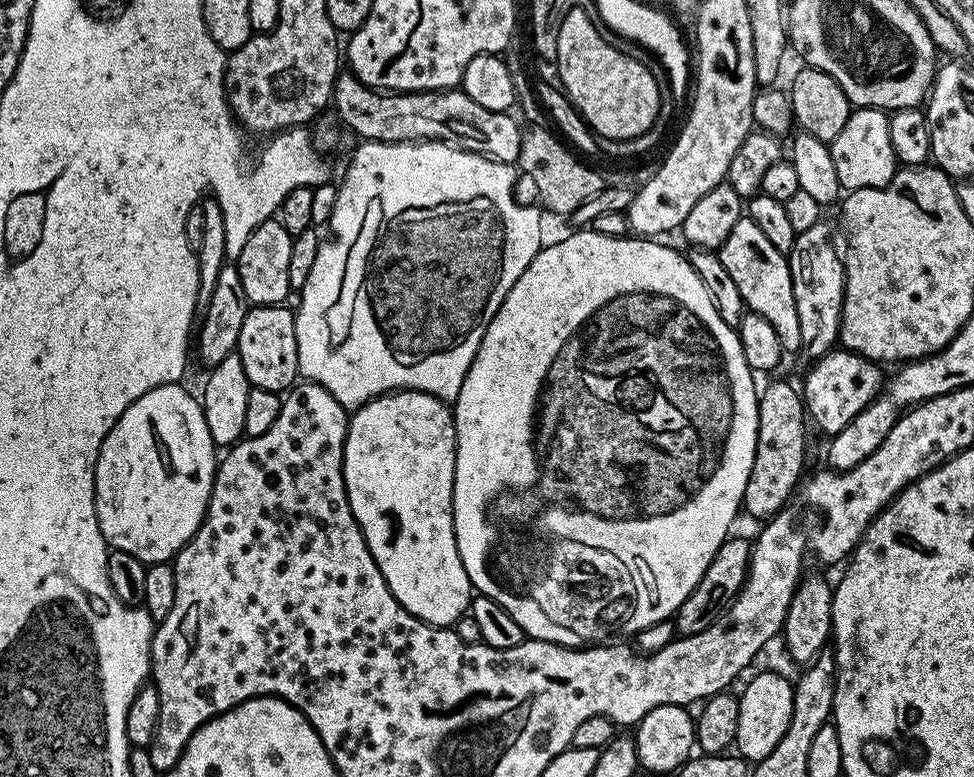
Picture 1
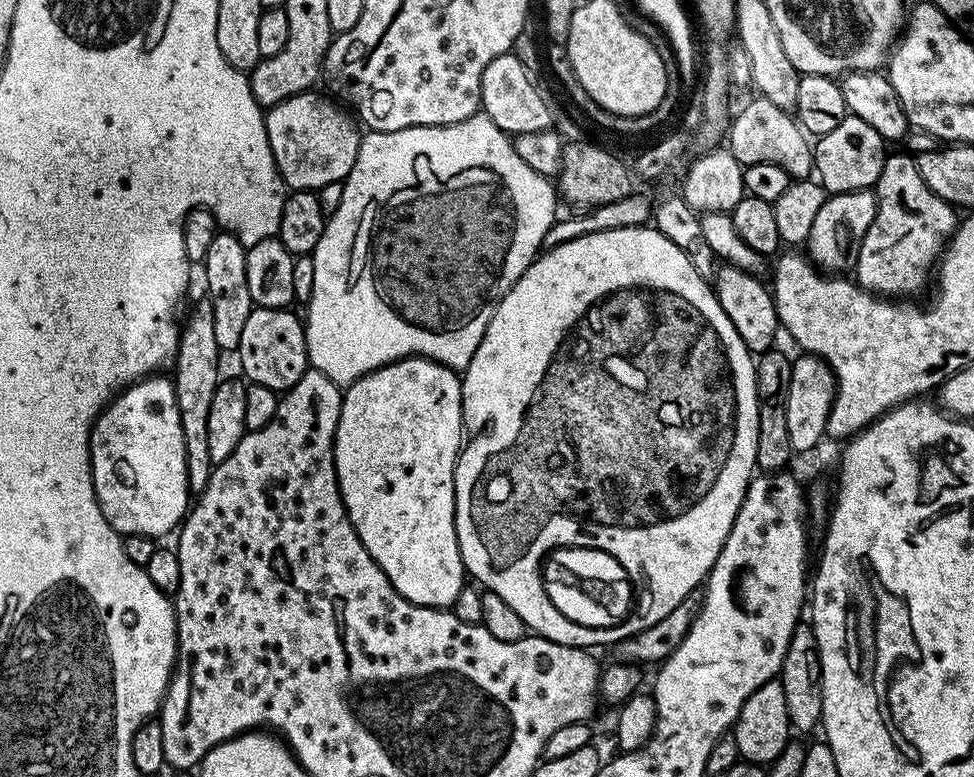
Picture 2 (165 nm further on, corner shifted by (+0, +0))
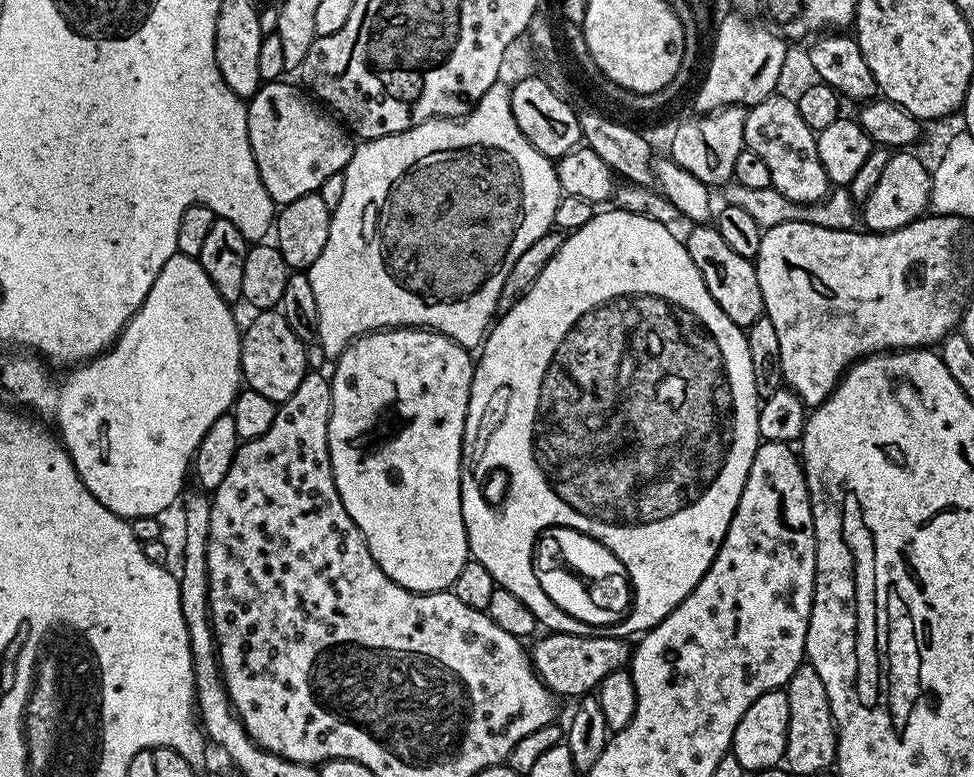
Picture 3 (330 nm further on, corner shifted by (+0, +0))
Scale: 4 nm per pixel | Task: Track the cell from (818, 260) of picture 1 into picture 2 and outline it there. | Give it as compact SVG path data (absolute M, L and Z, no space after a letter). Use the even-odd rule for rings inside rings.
M869 189L829 195L822 204L822 209L818 210L817 216L814 217L814 226L810 226L806 241L808 259L825 274L851 273L862 250L862 238L866 238L866 230L870 222L874 222L876 213L876 196Z

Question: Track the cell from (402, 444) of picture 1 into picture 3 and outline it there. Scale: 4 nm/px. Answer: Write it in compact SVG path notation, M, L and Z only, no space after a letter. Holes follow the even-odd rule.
M385 328L368 332L351 341L348 349L335 357L336 369L330 372L332 385L332 409L328 423L328 453L332 463L334 482L338 486L338 494L342 498L342 506L346 506L346 514L354 518L360 533L364 535L366 546L382 566L382 570L398 586L409 588L411 592L427 594L451 589L454 578L458 578L458 570L470 558L468 535L462 518L462 498L460 497L460 455L464 445L464 423L468 413L468 399L472 385L474 360L469 349L463 348L458 342L446 338L440 332L426 328Z

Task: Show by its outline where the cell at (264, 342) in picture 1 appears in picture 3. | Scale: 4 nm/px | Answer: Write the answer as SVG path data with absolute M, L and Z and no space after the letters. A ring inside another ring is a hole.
M260 310L240 337L240 370L247 387L277 402L288 400L309 371L305 341L298 339L279 310Z

